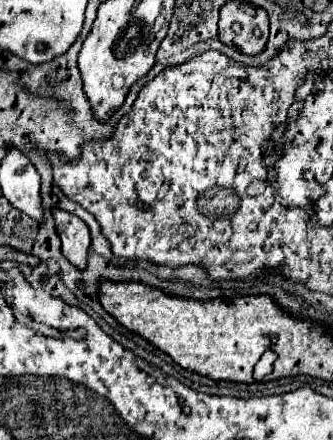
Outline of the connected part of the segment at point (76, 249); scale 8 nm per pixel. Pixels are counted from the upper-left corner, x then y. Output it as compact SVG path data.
M53 208L53 218L55 218L55 228L63 244L63 254L65 258L79 270L87 268L87 256L91 248L91 236L87 224L59 208Z

